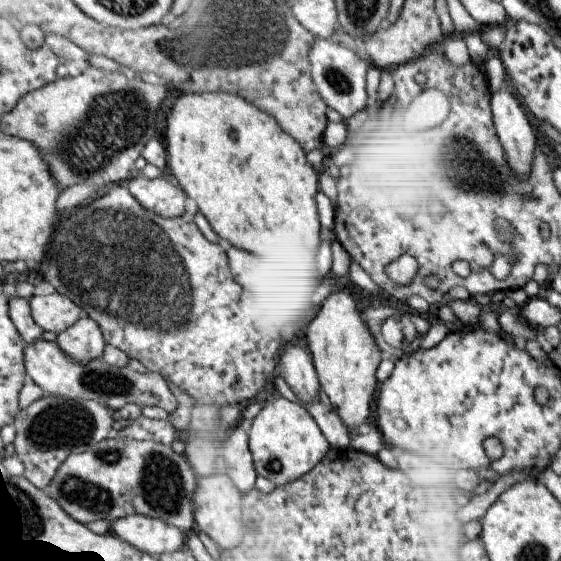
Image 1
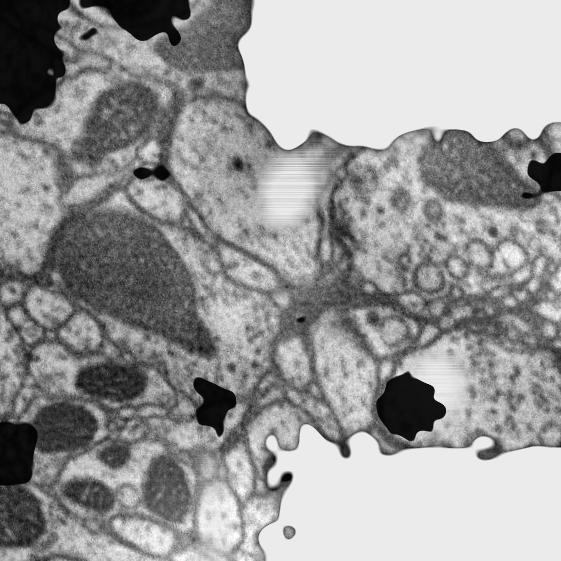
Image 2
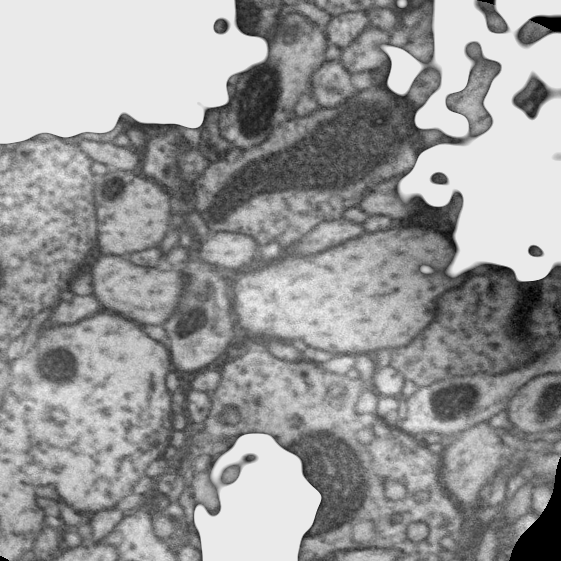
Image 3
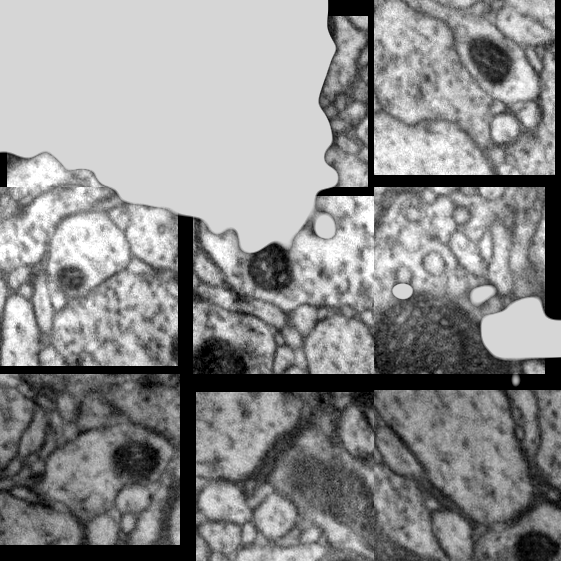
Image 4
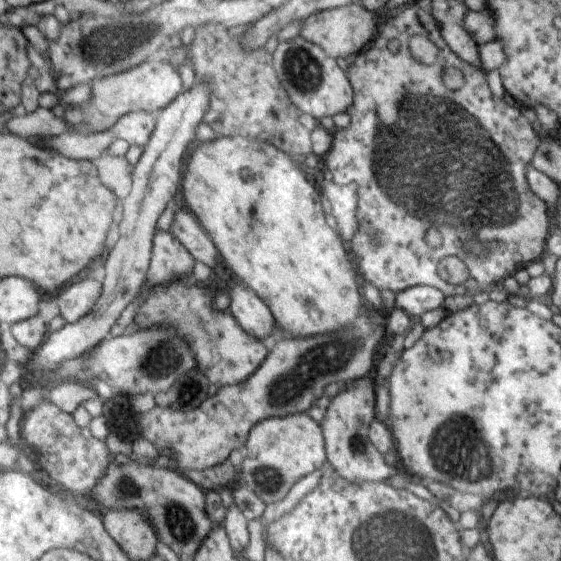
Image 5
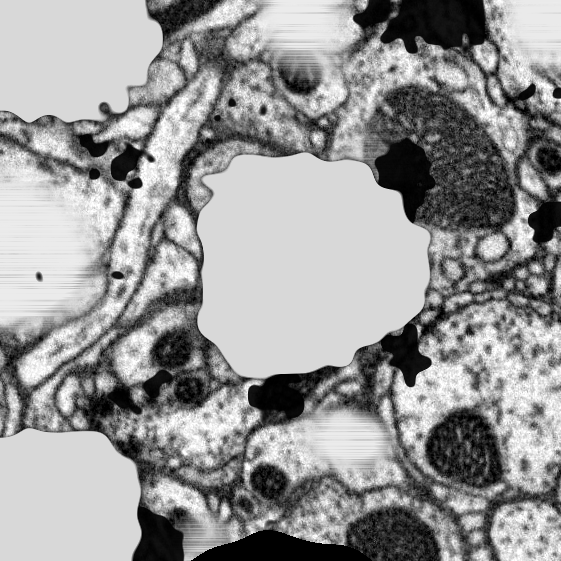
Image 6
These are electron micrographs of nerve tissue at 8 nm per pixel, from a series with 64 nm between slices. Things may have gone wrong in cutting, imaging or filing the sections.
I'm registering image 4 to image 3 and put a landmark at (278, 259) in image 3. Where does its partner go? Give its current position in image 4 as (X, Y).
(448, 495)

